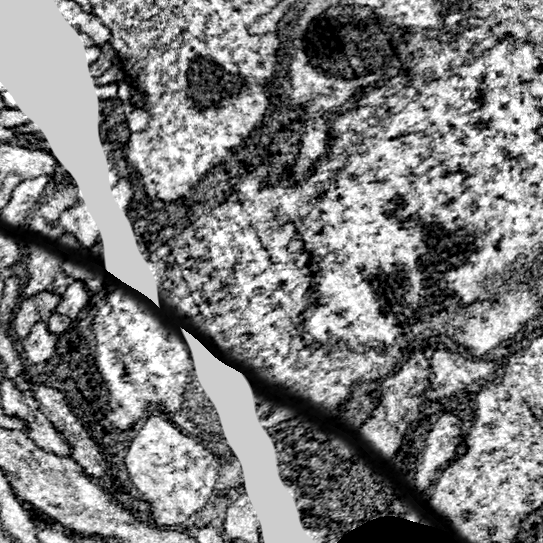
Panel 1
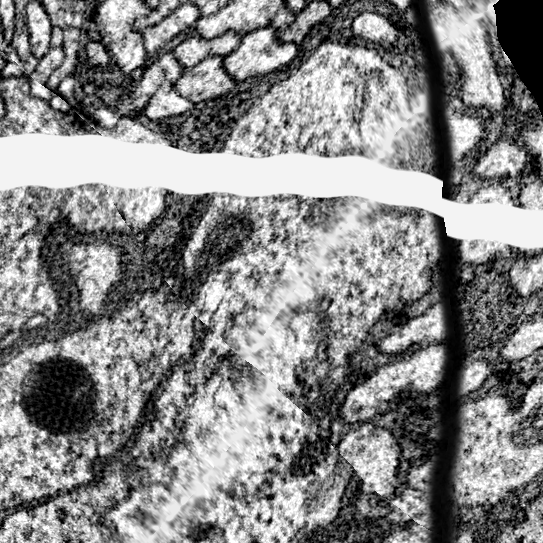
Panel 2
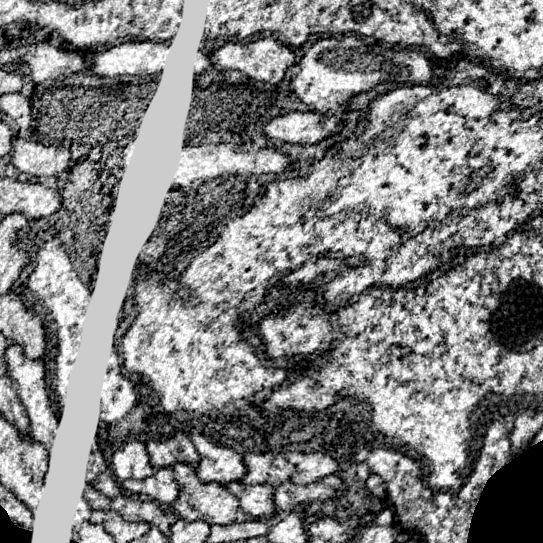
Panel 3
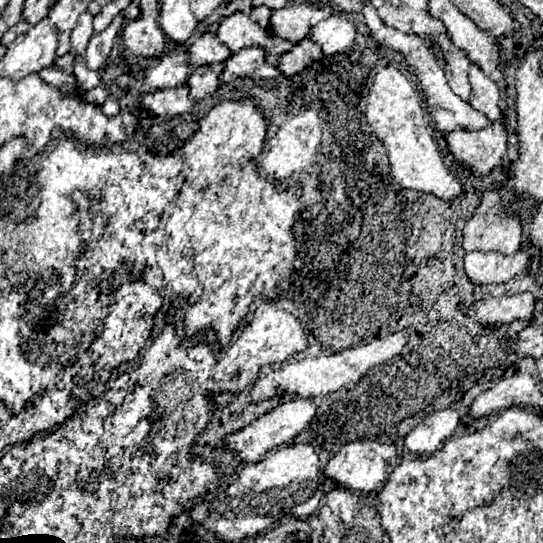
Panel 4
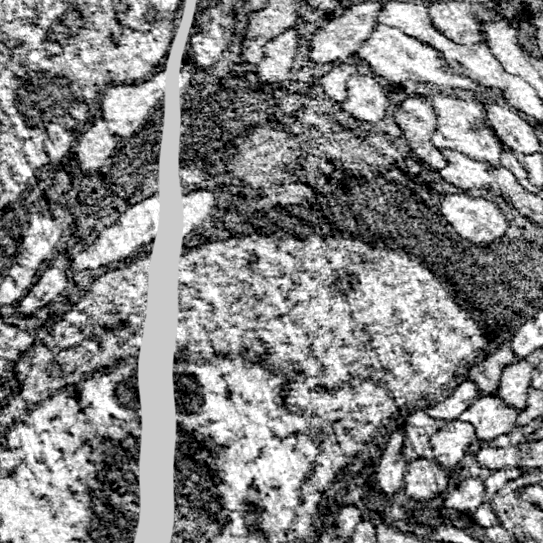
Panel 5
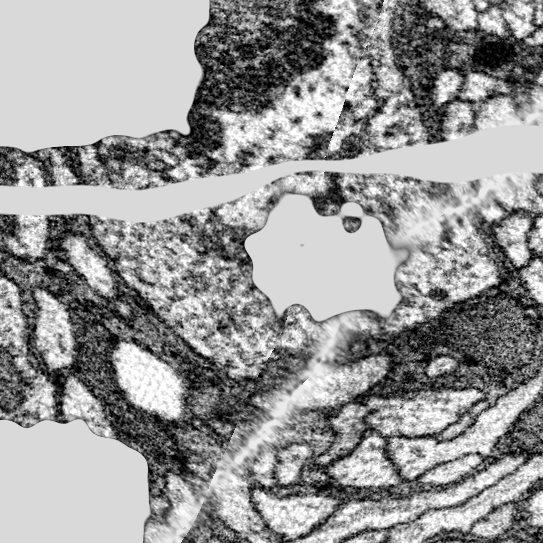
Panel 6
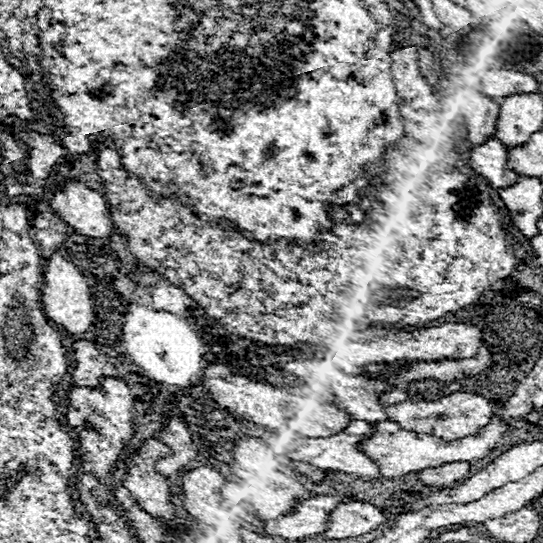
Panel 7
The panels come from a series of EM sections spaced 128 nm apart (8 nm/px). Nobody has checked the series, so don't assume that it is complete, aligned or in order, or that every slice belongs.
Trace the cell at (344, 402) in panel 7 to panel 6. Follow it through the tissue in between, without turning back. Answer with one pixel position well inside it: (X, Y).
(416, 413)

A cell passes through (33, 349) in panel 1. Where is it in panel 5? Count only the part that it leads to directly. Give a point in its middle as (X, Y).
(536, 332)

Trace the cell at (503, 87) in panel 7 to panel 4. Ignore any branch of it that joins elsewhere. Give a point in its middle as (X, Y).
(171, 69)

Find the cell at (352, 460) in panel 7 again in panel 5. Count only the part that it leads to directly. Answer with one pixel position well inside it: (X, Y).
(460, 127)

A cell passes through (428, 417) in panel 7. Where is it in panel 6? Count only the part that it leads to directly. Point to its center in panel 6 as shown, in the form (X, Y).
(452, 431)

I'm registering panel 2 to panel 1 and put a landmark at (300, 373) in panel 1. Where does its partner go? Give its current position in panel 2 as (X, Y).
(371, 285)

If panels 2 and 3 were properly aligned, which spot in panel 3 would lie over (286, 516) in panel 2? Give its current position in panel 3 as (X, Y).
(415, 107)

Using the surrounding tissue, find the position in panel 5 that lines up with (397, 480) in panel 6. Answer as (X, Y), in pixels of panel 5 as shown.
(457, 101)

